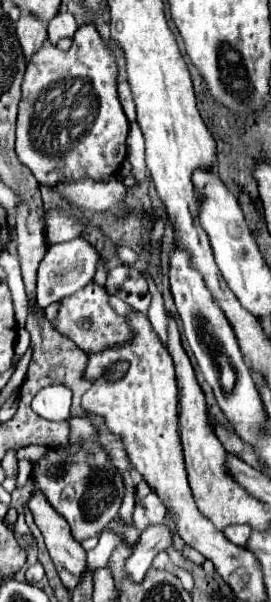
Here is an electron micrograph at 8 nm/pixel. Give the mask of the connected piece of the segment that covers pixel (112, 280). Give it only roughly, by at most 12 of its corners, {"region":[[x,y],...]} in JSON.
{"region":[[132,265],[108,271],[106,291],[146,313],[152,297]]}

